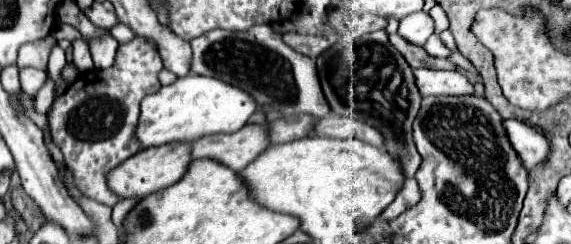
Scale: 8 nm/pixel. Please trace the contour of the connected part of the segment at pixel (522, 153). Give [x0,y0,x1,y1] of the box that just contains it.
[502,119,550,169]

